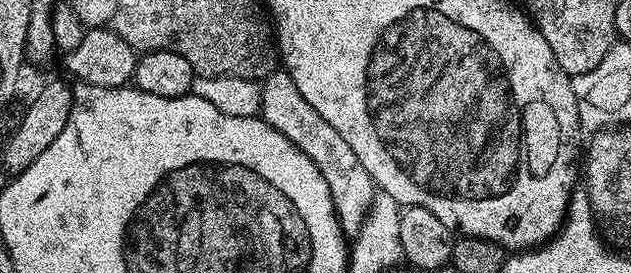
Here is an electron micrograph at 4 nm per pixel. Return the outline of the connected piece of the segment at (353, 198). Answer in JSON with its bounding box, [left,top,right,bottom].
[260,69,373,237]

